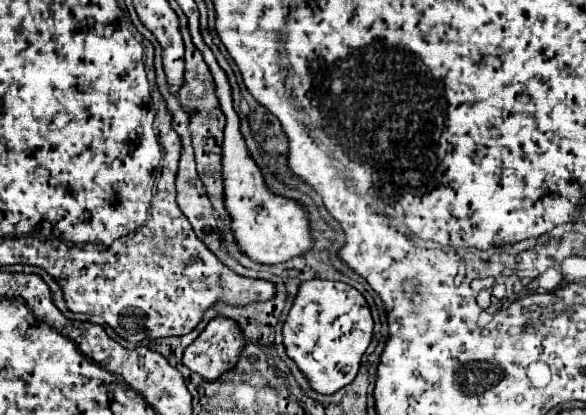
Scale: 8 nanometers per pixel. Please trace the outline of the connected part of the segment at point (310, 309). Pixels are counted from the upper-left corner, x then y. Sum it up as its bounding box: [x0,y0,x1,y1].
[282,279,374,395]

